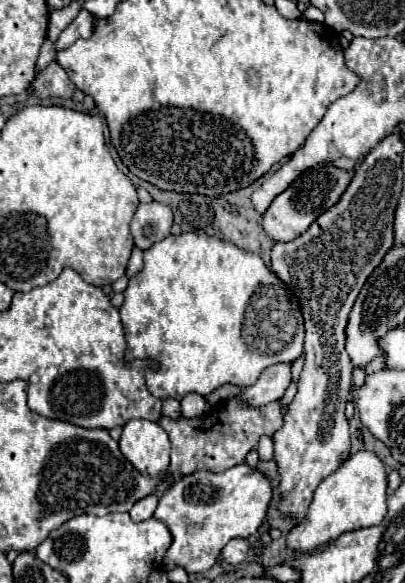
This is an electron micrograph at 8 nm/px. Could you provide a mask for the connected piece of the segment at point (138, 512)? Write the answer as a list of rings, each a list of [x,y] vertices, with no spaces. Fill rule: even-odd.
[[[149,495],[141,501],[137,501],[133,505],[133,509],[129,511],[129,515],[131,515],[133,521],[147,521],[147,519],[153,517],[155,509],[157,509],[157,495]]]

